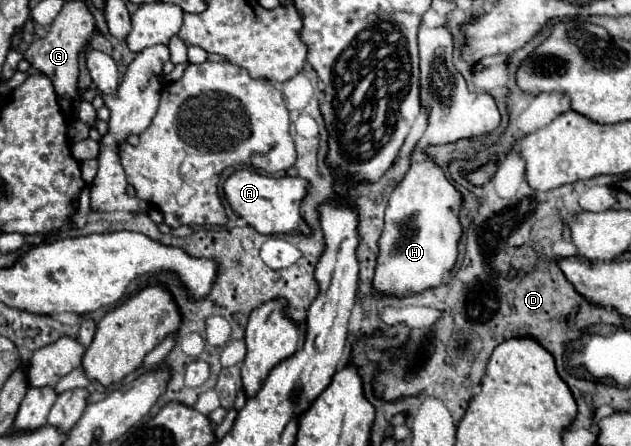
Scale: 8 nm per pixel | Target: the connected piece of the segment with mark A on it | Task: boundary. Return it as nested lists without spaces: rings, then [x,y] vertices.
[[[243,169],[243,171],[235,171],[225,181],[225,195],[227,195],[227,201],[233,207],[233,211],[263,235],[309,235],[311,227],[299,215],[299,205],[307,197],[309,187],[311,187],[311,183],[303,177],[267,177],[267,175],[251,173],[251,171]]]

